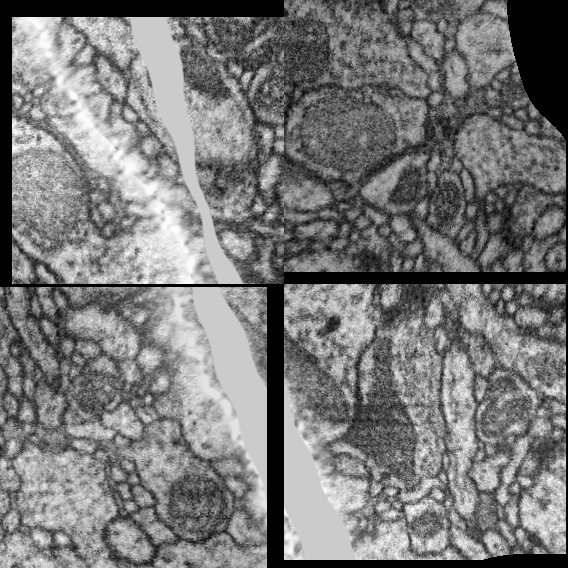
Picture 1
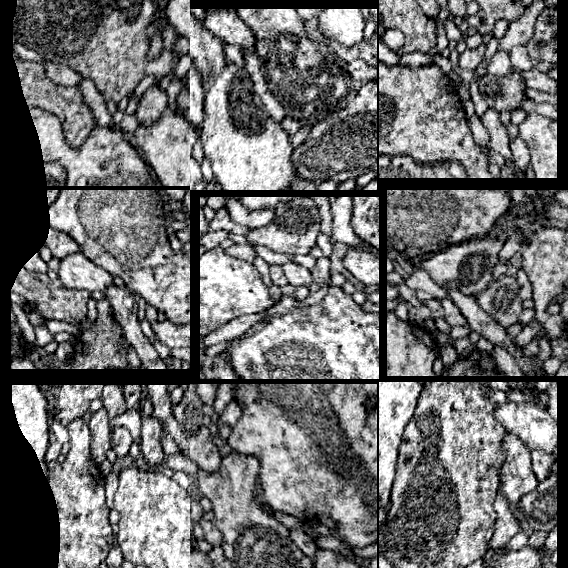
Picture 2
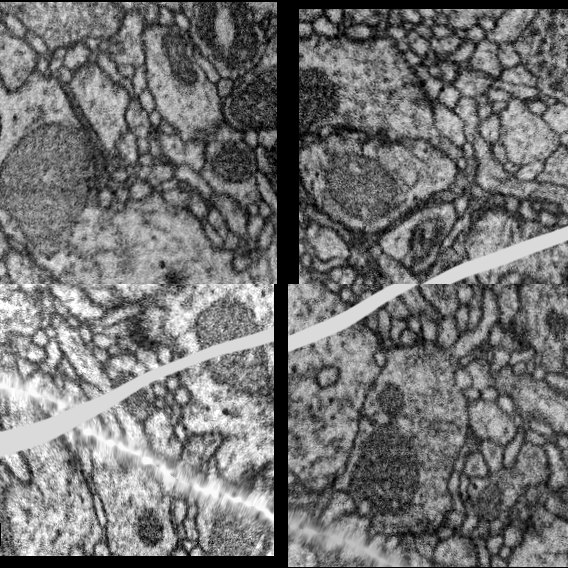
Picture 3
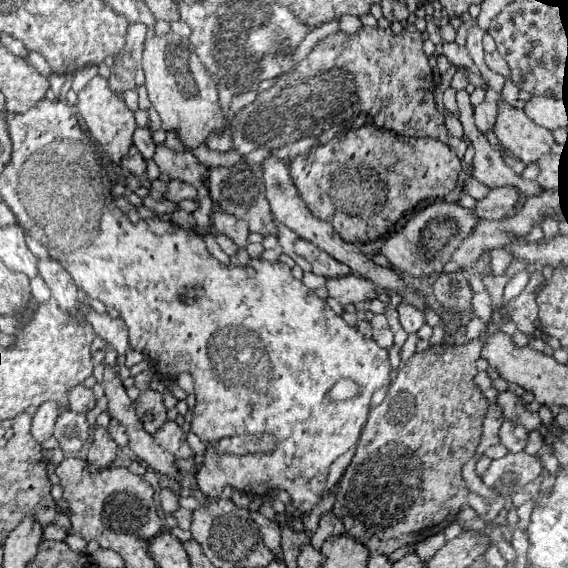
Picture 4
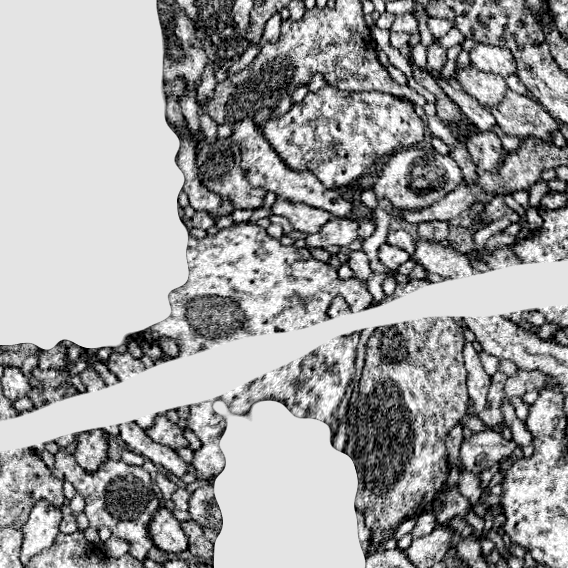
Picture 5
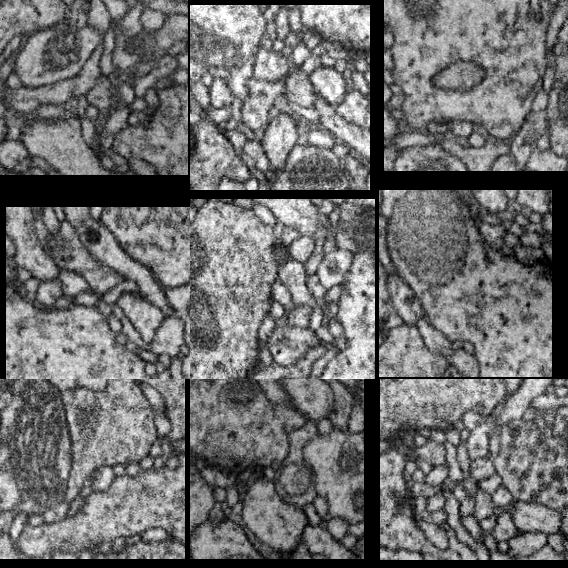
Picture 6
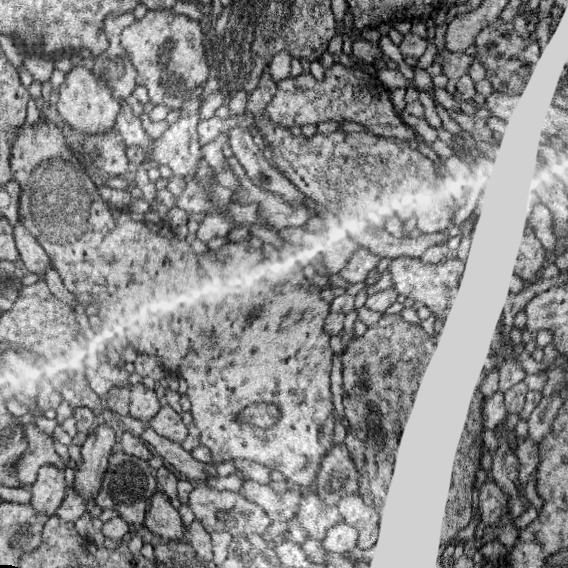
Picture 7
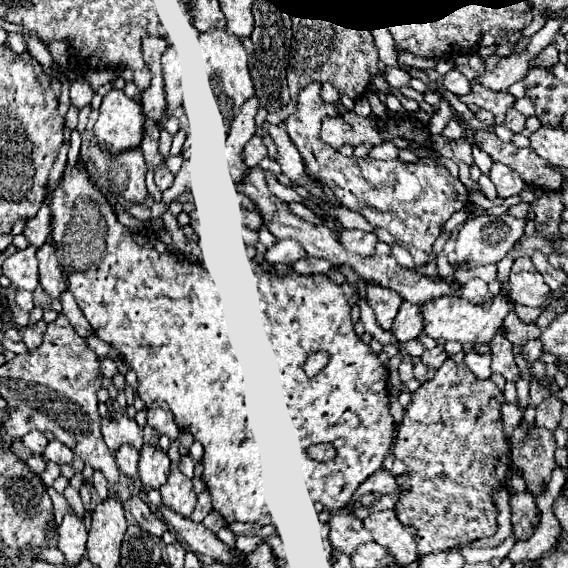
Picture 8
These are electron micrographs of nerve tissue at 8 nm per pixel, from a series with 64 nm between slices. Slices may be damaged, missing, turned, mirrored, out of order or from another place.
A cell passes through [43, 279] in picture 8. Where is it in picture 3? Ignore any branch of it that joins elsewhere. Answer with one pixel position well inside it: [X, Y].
[23, 274]

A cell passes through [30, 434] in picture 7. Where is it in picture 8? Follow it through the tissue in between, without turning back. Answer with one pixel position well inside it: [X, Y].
[60, 502]

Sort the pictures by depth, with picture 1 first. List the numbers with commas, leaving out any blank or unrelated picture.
1, 2, 3, 4, 5, 6, 7, 8

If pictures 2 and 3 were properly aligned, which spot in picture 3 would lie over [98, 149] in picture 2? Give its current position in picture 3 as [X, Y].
[33, 97]

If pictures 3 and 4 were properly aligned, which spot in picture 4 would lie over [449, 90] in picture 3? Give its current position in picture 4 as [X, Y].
[450, 80]

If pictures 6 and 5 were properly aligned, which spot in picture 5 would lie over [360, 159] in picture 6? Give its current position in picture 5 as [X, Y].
[171, 477]

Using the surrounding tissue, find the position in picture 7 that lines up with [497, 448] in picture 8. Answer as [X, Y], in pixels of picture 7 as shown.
[469, 430]

